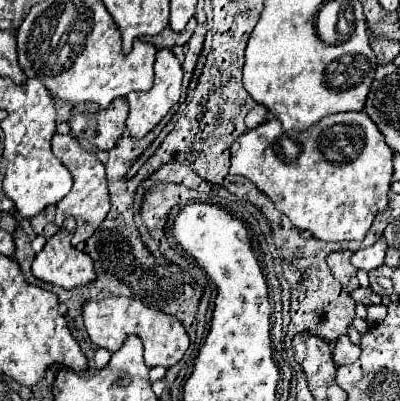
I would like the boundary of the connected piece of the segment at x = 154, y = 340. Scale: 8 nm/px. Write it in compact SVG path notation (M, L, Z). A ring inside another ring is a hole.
M104 298L96 302L86 302L82 316L84 316L88 336L98 348L116 352L122 348L124 340L130 334L136 334L144 342L144 354L146 354L148 368L154 368L154 366L172 368L174 364L182 360L182 356L186 354L190 346L190 338L180 320L176 320L174 316L166 316L154 308L148 308L142 302L132 300L132 298Z

